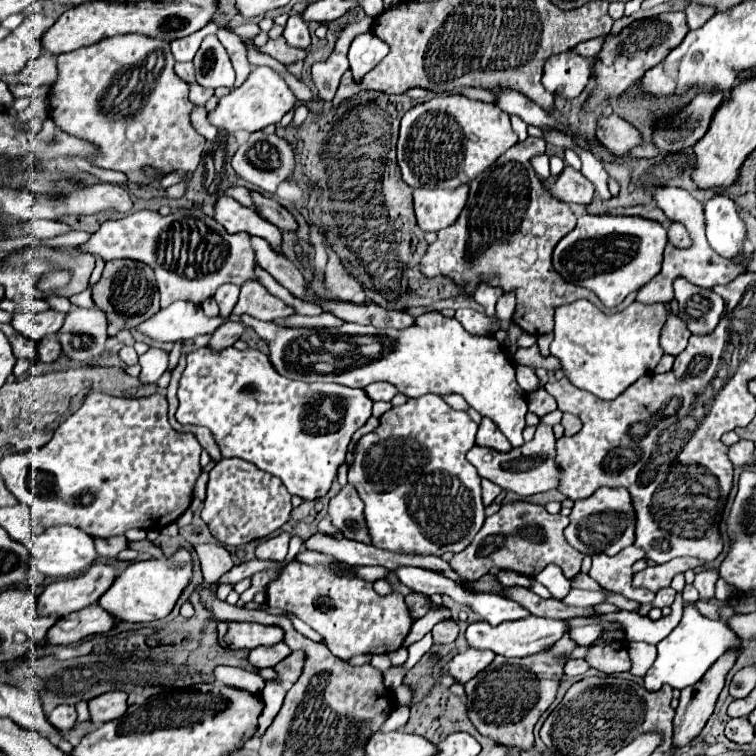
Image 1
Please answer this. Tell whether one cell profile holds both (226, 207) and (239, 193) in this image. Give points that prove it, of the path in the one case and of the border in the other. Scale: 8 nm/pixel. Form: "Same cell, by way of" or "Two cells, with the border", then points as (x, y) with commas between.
Two cells, with the border (227, 195), (232, 197), (232, 199), (236, 199), (240, 205), (257, 211)

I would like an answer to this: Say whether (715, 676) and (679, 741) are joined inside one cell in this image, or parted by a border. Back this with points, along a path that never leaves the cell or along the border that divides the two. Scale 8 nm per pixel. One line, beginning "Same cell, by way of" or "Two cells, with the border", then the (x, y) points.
Same cell, by way of (695, 708)

